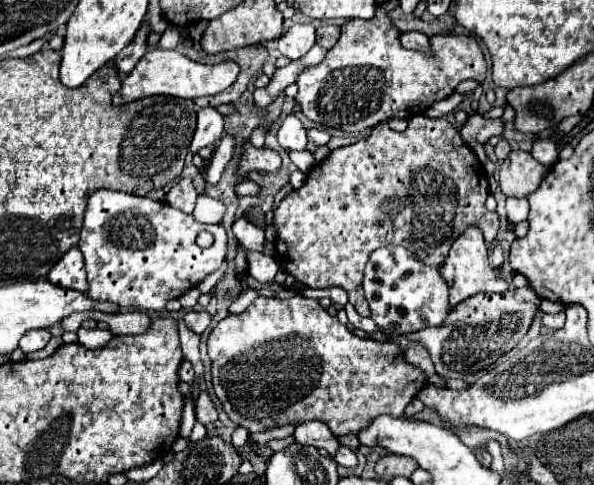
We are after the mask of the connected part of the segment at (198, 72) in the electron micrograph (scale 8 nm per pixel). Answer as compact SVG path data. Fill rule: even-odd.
M158 48L154 52L146 52L136 64L136 68L122 78L122 88L114 96L112 104L120 106L126 102L134 102L138 98L146 98L146 96L174 96L174 98L190 98L190 100L200 96L212 96L226 90L230 84L234 84L238 72L240 68L236 62L208 66L208 64L192 62L188 56L184 56L178 50Z

